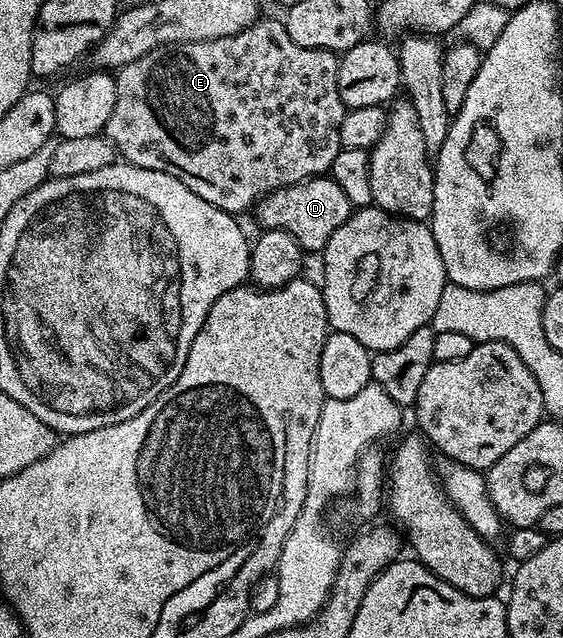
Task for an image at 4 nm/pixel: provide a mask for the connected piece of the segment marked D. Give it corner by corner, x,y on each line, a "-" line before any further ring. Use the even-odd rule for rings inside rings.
330,176
312,177
308,181
301,181
283,189
277,189
262,198
256,206
258,221
263,230
283,229
288,235
296,239
298,246
307,254
321,254
322,249
332,239
332,231
340,227
350,217
352,206
348,195
344,195
340,183
336,183

